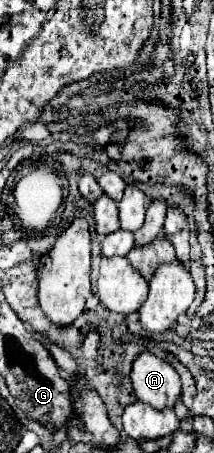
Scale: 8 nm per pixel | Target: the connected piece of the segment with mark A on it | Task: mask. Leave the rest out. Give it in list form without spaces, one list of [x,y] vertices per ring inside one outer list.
[[[150,352],[140,354],[132,366],[132,384],[136,398],[150,404],[156,410],[174,408],[182,396],[178,372],[162,358]]]

